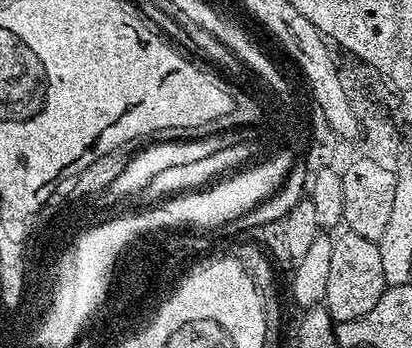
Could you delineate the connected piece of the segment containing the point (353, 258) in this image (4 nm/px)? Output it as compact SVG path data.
M344 231L343 236L335 236L333 254L329 257L329 280L325 286L325 307L332 321L361 318L377 306L384 288L388 287L381 270L381 257L378 243L369 238Z

